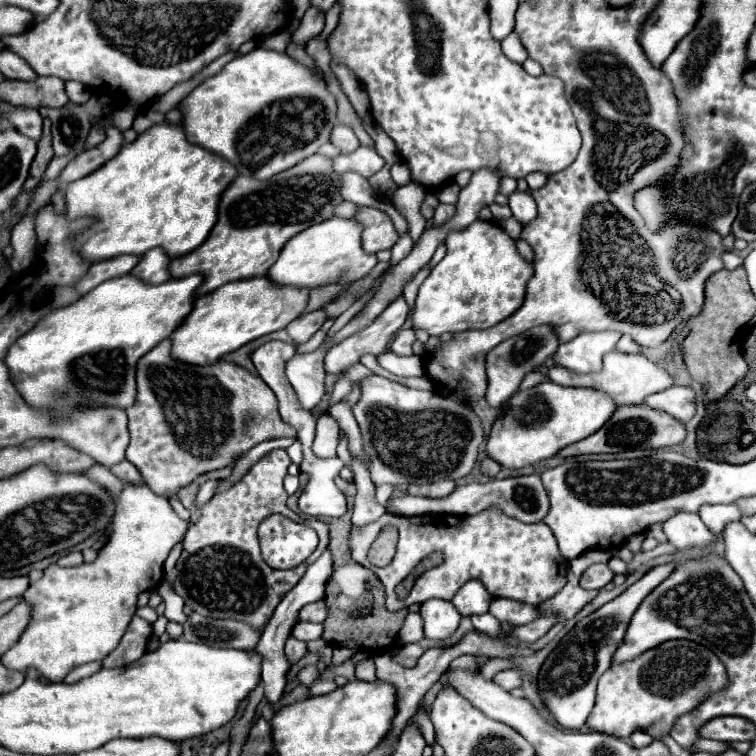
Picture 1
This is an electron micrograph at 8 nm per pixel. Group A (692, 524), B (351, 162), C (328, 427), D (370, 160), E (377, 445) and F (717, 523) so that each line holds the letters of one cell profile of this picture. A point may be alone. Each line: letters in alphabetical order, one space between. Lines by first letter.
A
B D
C
E
F

